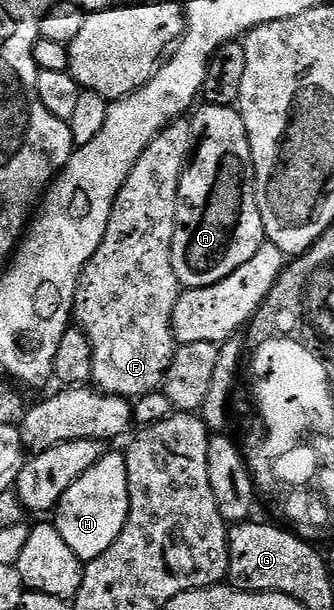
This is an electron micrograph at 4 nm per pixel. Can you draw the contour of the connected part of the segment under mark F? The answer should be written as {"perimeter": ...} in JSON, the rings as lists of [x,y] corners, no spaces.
{"perimeter":[[[181,119],[170,122],[150,143],[150,147],[146,147],[146,151],[142,151],[138,163],[134,163],[132,173],[128,176],[126,183],[118,191],[118,195],[114,199],[114,207],[110,211],[110,223],[106,223],[106,235],[98,247],[98,251],[94,251],[94,255],[86,263],[86,267],[80,276],[80,282],[76,288],[74,321],[79,328],[83,329],[84,334],[88,336],[92,344],[91,384],[99,389],[101,393],[135,399],[147,393],[157,392],[161,388],[166,371],[170,367],[172,356],[176,354],[178,342],[172,333],[172,316],[174,315],[174,307],[180,298],[182,286],[178,275],[174,271],[174,263],[172,262],[172,240],[174,239],[174,227],[176,226],[176,204],[178,203],[180,177],[184,174],[184,166],[188,164],[188,158],[191,156],[193,148],[192,122],[188,119]]]}

